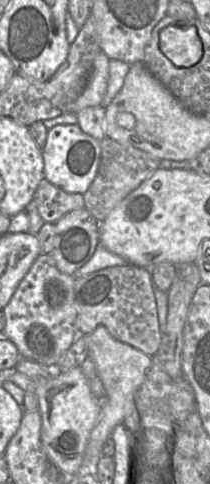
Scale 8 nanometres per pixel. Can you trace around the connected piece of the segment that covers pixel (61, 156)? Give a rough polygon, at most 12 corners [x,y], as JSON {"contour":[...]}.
{"contour":[[78,124],[48,130],[44,179],[84,194],[100,141]]}

